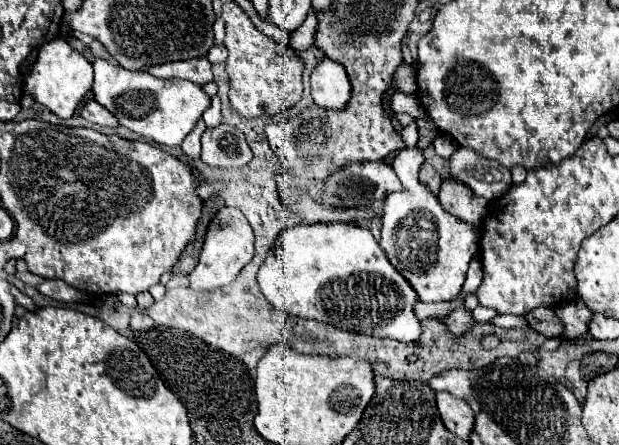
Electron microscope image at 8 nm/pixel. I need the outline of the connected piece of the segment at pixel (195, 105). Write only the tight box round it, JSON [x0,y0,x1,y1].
[92,60,212,146]

